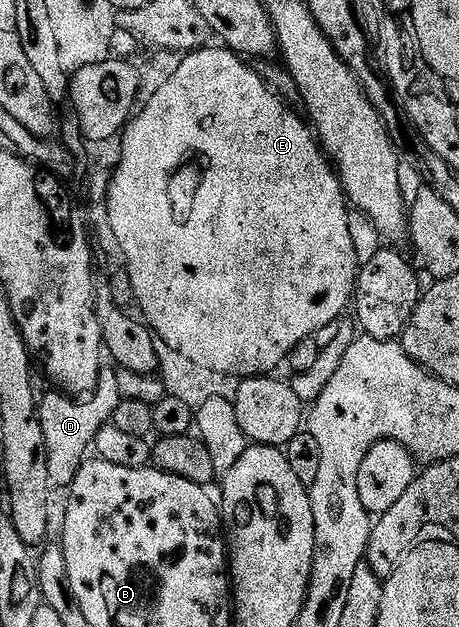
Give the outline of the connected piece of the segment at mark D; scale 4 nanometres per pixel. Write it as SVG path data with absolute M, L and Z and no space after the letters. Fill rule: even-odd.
M103 376L86 400L76 400L62 392L50 393L38 399L41 432L45 432L45 452L49 452L49 480L52 487L70 488L73 480L77 480L77 472L81 472L81 464L87 461L89 451L94 447L97 432L115 417L121 400L119 389L113 376Z

